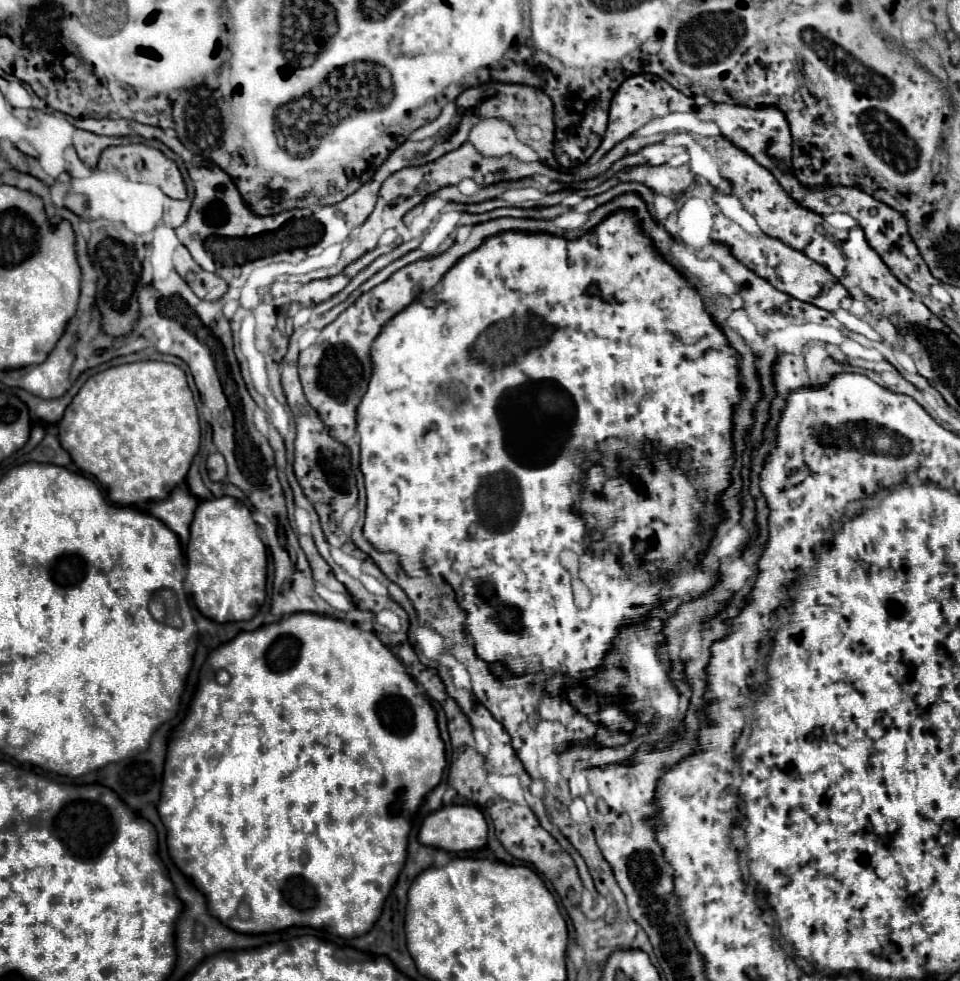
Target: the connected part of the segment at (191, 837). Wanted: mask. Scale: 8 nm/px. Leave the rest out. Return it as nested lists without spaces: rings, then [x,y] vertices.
[[[293,613],[291,617],[283,617],[255,631],[239,633],[235,639],[217,647],[209,655],[207,665],[213,671],[227,669],[231,673],[231,681],[227,685],[219,685],[215,679],[205,681],[193,699],[187,719],[171,735],[161,789],[161,799],[167,797],[167,801],[159,801],[157,805],[161,821],[167,827],[169,855],[175,865],[205,893],[209,913],[239,933],[271,933],[295,925],[329,929],[345,939],[367,933],[379,919],[383,901],[405,863],[411,819],[423,797],[437,787],[447,765],[445,743],[437,727],[437,713],[433,705],[425,699],[425,695],[419,695],[419,689],[405,671],[405,665],[379,641],[373,631],[361,631],[353,623],[317,613]]]

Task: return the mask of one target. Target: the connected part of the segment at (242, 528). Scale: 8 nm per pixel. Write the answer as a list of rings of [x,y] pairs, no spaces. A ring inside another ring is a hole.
[[[233,497],[201,501],[191,523],[191,541],[187,547],[187,575],[193,601],[199,611],[217,621],[247,621],[265,601],[267,549],[257,535],[251,511]]]

